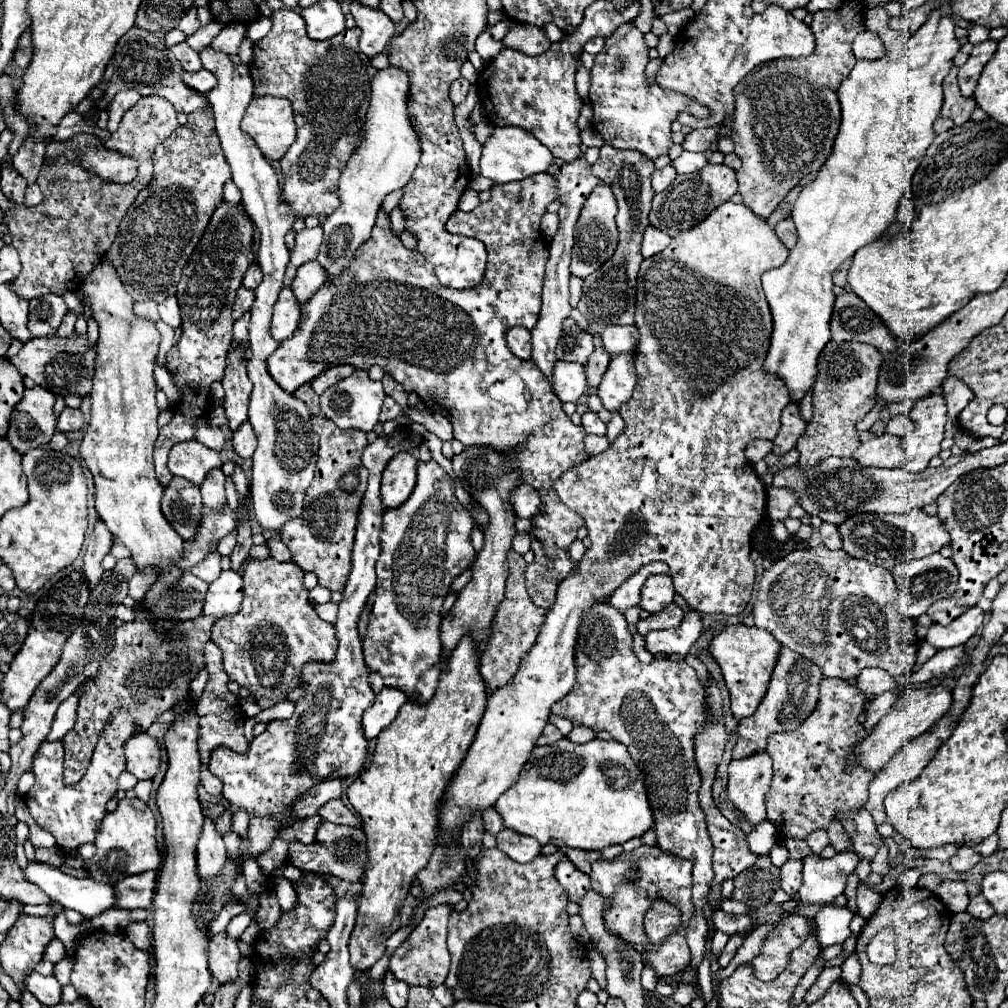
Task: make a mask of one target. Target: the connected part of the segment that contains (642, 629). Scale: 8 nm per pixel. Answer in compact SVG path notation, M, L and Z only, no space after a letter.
M670 604L666 606L664 610L656 612L656 614L650 614L646 620L638 620L636 624L636 630L638 634L646 636L650 630L662 630L662 628L676 628L680 622L682 622L682 608L678 608L678 604Z

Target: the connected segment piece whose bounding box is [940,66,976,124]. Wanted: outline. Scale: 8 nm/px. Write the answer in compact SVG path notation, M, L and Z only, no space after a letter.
M954 66L950 74L944 78L944 106L940 116L950 118L954 124L962 124L970 120L970 114L976 110L974 98L964 98L958 88L958 68Z

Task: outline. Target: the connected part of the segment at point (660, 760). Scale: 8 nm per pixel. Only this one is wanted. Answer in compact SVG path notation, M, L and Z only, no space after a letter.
M608 602L596 604L590 612L584 614L584 620L580 624L578 632L578 646L576 646L576 662L578 662L578 674L576 684L570 690L566 698L556 702L552 706L552 714L564 716L572 720L574 724L582 724L592 728L594 732L608 730L614 740L622 742L634 764L640 766L644 780L646 780L646 792L648 802L654 812L654 826L656 832L656 846L666 852L674 854L678 858L686 858L694 864L694 888L692 888L692 900L694 900L694 918L688 924L686 940L692 950L692 962L684 970L682 984L690 984L698 976L698 966L706 958L708 950L708 920L704 918L702 906L706 902L708 890L714 880L712 870L712 842L706 832L704 812L698 804L698 788L702 784L702 778L698 774L698 764L694 758L694 738L696 732L706 724L706 692L704 686L698 682L698 676L694 668L690 668L686 662L676 660L654 660L650 664L644 664L636 658L632 648L632 634L628 632L628 624L624 620L624 614L614 610Z

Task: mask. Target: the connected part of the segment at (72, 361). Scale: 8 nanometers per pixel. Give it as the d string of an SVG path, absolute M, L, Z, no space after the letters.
M54 334L50 338L32 338L14 358L10 358L10 362L20 370L26 388L40 384L56 396L88 396L92 390L94 358L96 344L90 346L86 334L72 334L70 338L58 338L58 334Z

